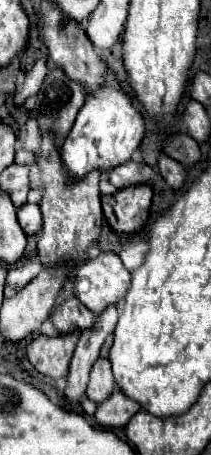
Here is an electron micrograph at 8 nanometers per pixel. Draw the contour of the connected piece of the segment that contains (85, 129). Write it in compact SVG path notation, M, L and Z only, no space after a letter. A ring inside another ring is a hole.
M108 72L102 92L94 92L80 108L70 136L60 146L60 158L66 172L72 174L74 180L80 180L94 170L110 172L110 168L116 168L118 164L126 164L126 160L130 160L132 152L142 140L142 134L144 118L138 104L134 104L134 100L120 88L114 74Z

